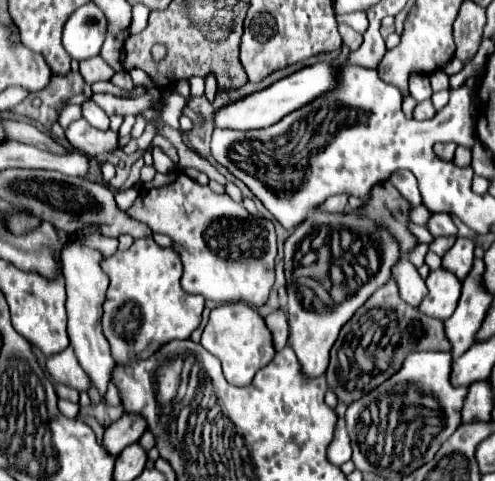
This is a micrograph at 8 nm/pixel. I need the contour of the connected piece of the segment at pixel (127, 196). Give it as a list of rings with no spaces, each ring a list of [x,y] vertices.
[[[128,188],[128,190],[116,192],[114,200],[116,200],[116,204],[118,204],[120,210],[128,210],[132,206],[132,202],[136,200],[136,196],[138,196],[138,190],[136,188]]]

